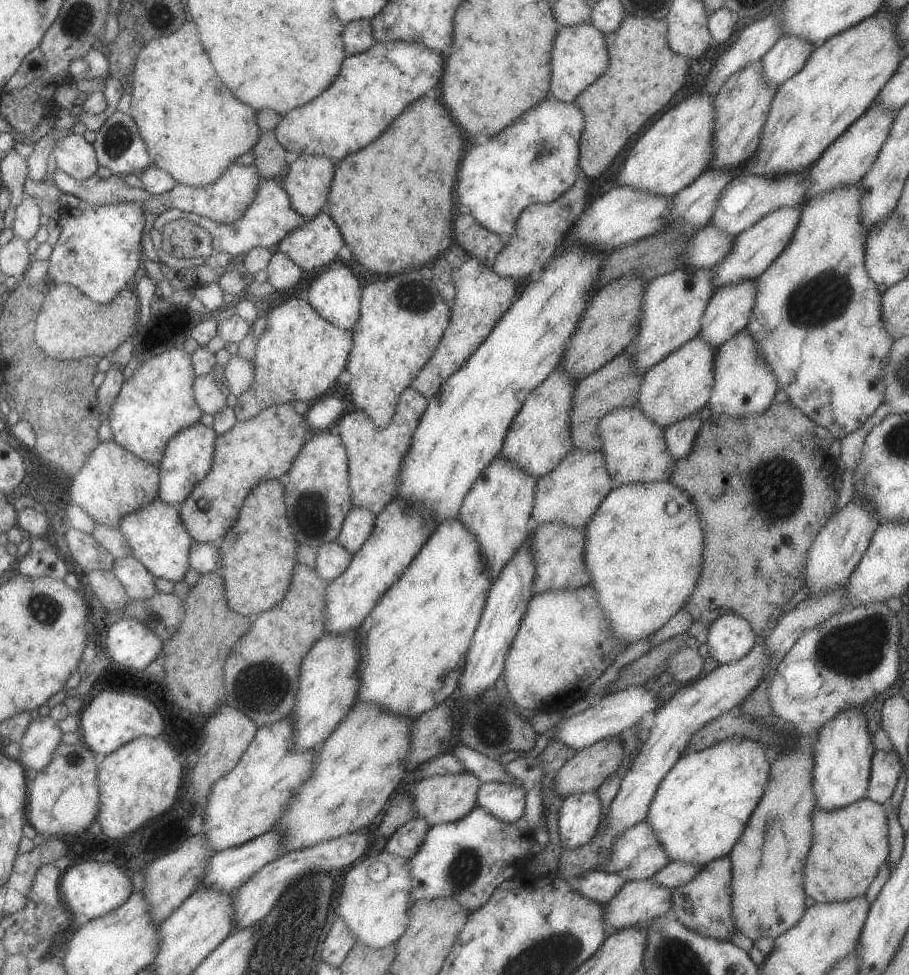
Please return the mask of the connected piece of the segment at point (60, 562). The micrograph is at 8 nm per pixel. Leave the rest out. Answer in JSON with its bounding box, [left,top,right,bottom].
[18,547,68,580]

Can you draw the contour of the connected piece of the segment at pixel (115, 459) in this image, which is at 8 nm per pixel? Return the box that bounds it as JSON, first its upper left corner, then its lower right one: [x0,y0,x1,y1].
[70,440,160,529]

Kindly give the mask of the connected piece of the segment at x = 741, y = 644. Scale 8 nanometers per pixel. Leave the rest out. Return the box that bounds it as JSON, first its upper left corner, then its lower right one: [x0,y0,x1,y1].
[709,614,757,665]

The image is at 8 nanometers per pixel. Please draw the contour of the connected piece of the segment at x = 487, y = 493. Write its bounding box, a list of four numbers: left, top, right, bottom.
[459,453,539,583]

